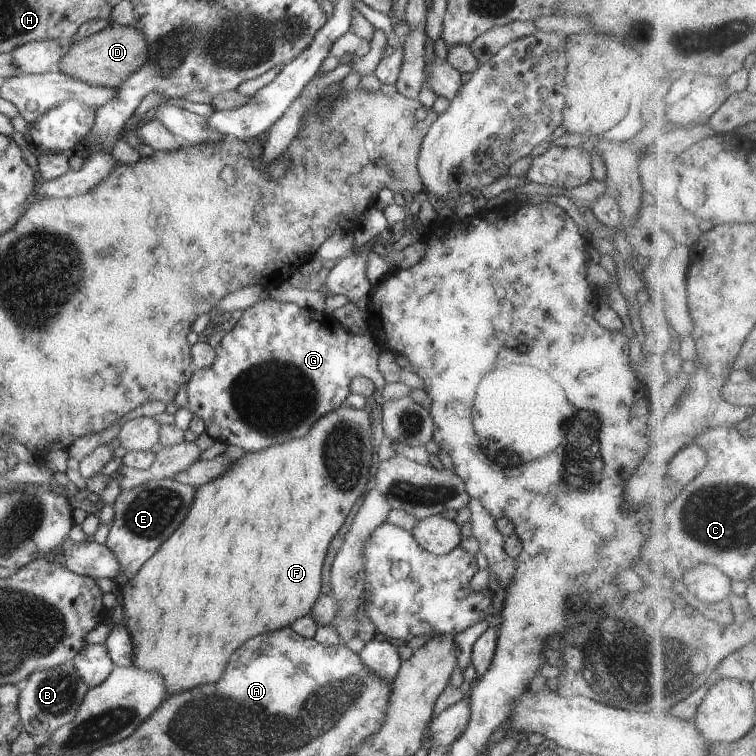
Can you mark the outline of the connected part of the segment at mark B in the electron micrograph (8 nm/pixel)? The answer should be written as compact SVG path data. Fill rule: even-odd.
M66 660L65 664L54 668L42 668L32 672L20 687L17 705L24 731L38 740L48 738L58 728L74 720L88 690L86 682L76 672L73 660Z

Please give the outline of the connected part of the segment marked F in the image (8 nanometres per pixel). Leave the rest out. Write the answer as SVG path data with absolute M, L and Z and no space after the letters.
M345 401L336 410L320 416L306 436L292 438L284 444L274 444L274 446L268 446L268 448L262 448L262 450L245 452L243 457L234 461L232 468L226 474L222 474L220 478L214 478L214 480L196 488L194 502L192 502L186 518L182 520L182 524L170 534L168 540L164 540L162 546L158 548L158 552L142 566L142 569L136 575L120 581L117 589L124 597L122 622L128 628L128 632L132 636L132 642L134 642L133 666L138 666L142 670L154 670L160 676L164 676L166 692L168 692L167 697L186 692L186 690L198 687L204 682L218 680L218 676L222 676L224 666L226 666L228 658L232 656L232 652L236 648L240 648L246 640L258 636L260 632L272 632L289 627L294 620L311 615L316 600L321 596L322 568L324 558L326 558L326 550L328 550L330 542L345 523L356 500L364 496L366 484L371 476L370 466L372 453L374 452L371 445L373 438L371 423L370 414L364 410L351 408Z

